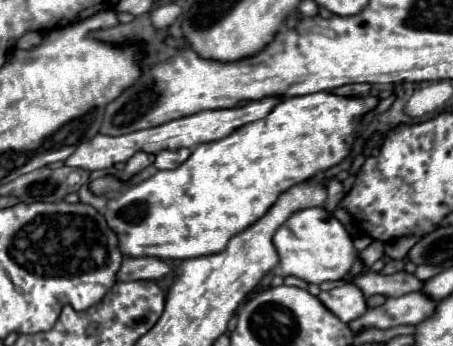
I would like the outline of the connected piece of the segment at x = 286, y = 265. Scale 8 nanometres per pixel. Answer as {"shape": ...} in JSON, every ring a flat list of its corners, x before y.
{"shape":[[307,207,295,211,275,233,273,245,279,253,279,265,283,277,295,275,307,283,325,283,325,281,341,281,357,253,353,249,353,241,345,227,333,217,333,213,325,211,323,207]]}

